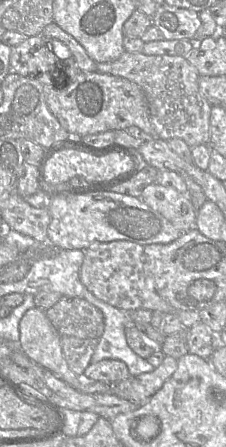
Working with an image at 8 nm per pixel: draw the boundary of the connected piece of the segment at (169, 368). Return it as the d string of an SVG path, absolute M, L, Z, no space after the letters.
M165 356L162 363L153 371L131 376L119 383L110 384L110 394L141 406L156 393L176 371L178 360Z

